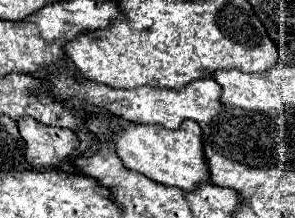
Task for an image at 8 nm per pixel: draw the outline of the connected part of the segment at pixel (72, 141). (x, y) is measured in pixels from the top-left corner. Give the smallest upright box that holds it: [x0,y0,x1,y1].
[18,117,78,167]

